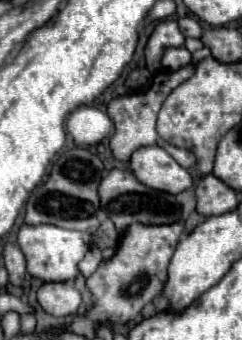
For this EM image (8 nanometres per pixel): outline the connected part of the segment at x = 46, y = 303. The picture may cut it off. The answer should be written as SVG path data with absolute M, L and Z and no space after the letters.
M68 282L42 284L38 290L38 304L44 308L46 314L56 318L76 314L80 302L82 302L80 292Z

